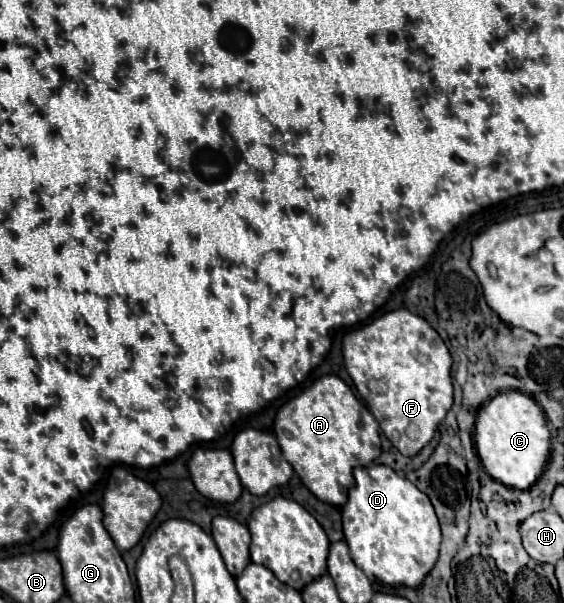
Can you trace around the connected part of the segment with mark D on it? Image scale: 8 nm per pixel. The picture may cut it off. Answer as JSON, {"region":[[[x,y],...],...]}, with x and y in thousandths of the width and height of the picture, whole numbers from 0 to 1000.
{"region":[[[658,768],[651,774],[633,774],[626,781],[626,791],[629,804],[619,811],[619,831],[605,844],[612,900],[622,910],[626,934],[644,944],[658,964],[676,964],[693,973],[743,973],[754,954],[768,944],[782,904],[782,877],[761,824],[746,818],[729,798],[707,791],[693,774],[683,771]]]}

